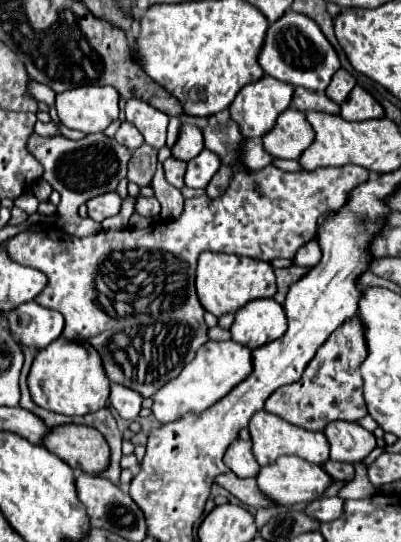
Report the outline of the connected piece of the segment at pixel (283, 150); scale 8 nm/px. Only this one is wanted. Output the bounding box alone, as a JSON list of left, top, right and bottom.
[262,107,314,159]

